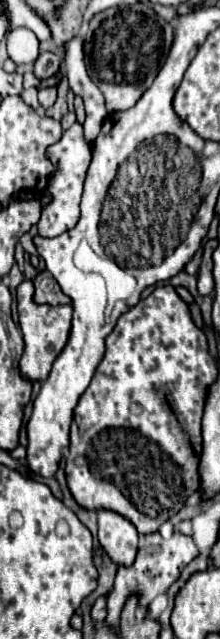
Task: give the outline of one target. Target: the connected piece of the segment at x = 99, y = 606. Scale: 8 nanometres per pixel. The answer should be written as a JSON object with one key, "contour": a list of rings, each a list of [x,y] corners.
{"contour":[[[101,595],[101,597],[95,601],[93,609],[91,609],[91,617],[93,617],[95,623],[101,623],[101,621],[105,619],[105,615],[107,615],[107,599]]]}

